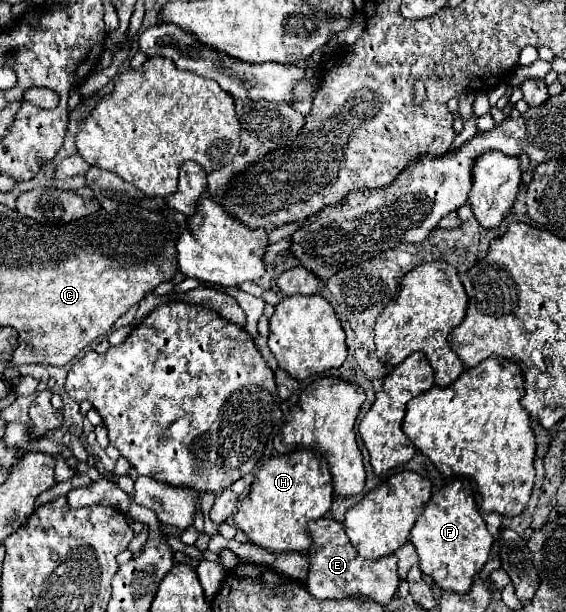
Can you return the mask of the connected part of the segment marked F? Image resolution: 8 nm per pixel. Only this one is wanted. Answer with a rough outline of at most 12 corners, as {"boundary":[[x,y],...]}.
{"boundary":[[468,478],[432,494],[410,542],[442,590],[468,592],[492,534]]}

